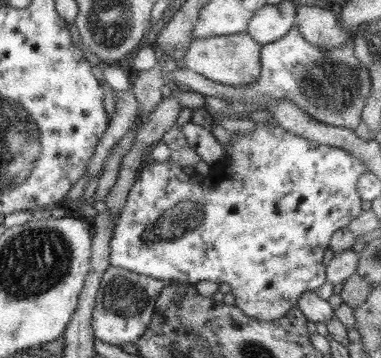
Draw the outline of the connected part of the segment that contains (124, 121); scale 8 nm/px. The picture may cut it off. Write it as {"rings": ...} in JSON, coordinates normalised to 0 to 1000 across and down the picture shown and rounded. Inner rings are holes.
{"rings":[[[276,232],[273,251],[299,265],[304,307],[286,332],[281,363],[260,391],[244,436],[239,436],[241,441],[223,486],[234,494],[234,503],[260,483],[270,450],[286,436],[286,422],[328,380],[328,369],[339,369],[354,352],[360,330],[373,318],[373,299],[341,249],[302,254],[286,232]]]}

